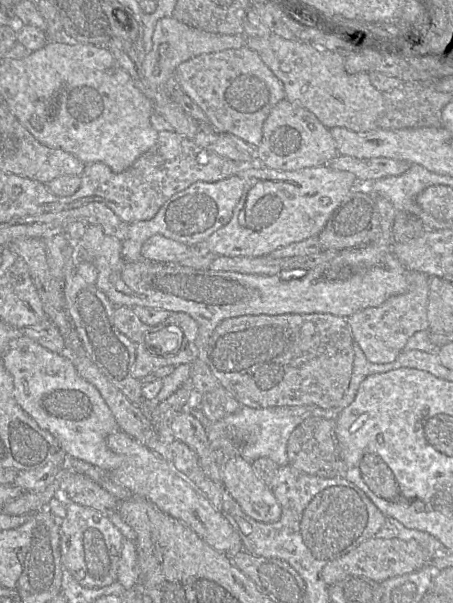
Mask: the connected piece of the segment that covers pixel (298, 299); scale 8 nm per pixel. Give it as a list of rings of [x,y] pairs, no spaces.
[[[384,197],[376,198],[375,203],[380,214],[380,233],[373,242],[364,247],[341,250],[329,262],[306,271],[304,276],[300,278],[290,280],[282,279],[279,274],[267,276],[212,269],[196,270],[180,266],[178,263],[150,260],[126,262],[122,257],[122,242],[105,234],[98,225],[88,225],[86,233],[74,242],[75,256],[76,261],[87,261],[96,267],[95,285],[106,295],[114,307],[144,306],[190,315],[199,326],[196,339],[199,351],[198,360],[206,363],[206,351],[210,337],[215,328],[225,319],[243,315],[312,313],[327,313],[348,318],[363,309],[377,307],[392,296],[405,293],[409,289],[407,281],[409,270],[400,263],[393,252],[393,225],[397,211],[391,202]]]

